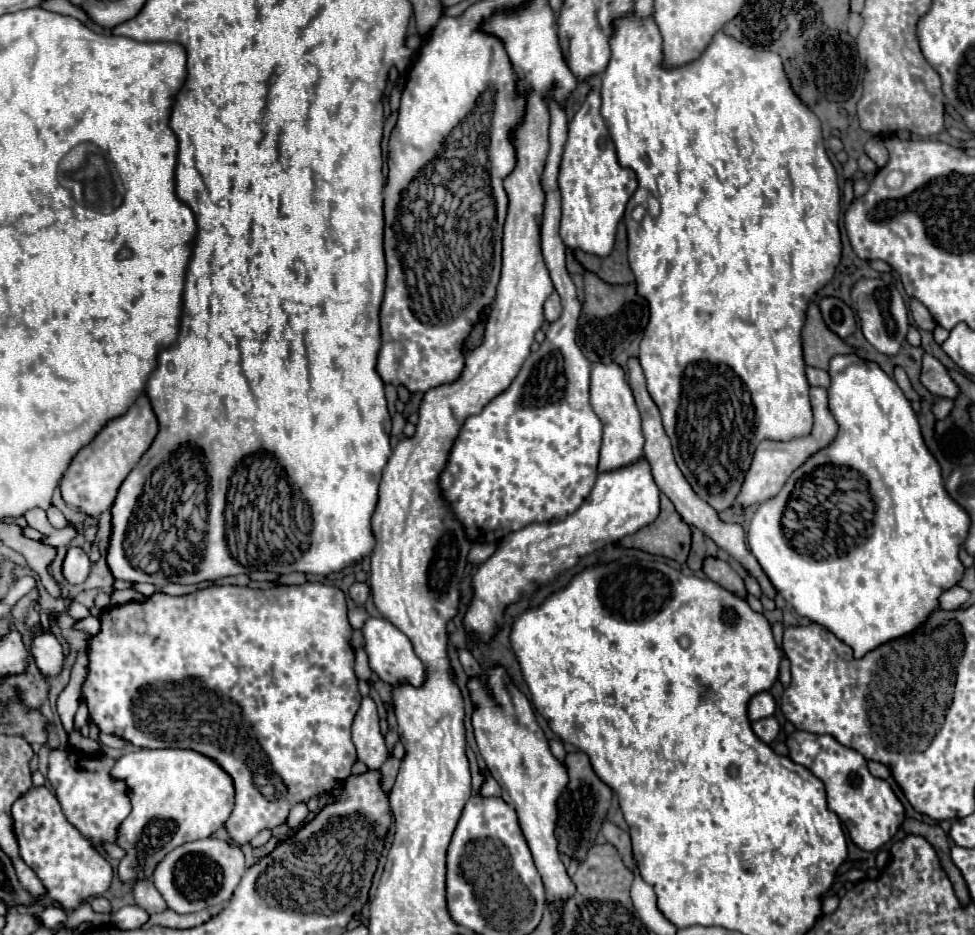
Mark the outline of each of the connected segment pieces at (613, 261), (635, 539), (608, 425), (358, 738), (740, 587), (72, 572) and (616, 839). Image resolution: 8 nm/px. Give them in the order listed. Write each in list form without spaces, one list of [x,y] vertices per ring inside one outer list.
[[[623,222],[619,224],[617,242],[615,242],[615,248],[609,256],[599,258],[599,256],[587,254],[583,250],[575,250],[575,256],[585,270],[595,272],[601,280],[605,280],[609,284],[635,282],[635,276],[633,276],[633,272],[629,268],[629,262],[627,262],[627,232],[625,232]]]
[[[661,494],[659,518],[653,524],[641,528],[639,532],[625,536],[621,544],[627,548],[645,550],[649,554],[667,556],[683,564],[691,548],[691,526],[681,520],[671,500],[665,494]]]
[[[617,362],[591,364],[591,406],[599,416],[599,420],[603,422],[603,446],[599,458],[599,472],[619,468],[623,464],[631,464],[639,460],[645,442],[641,434],[641,418],[631,388],[625,380],[625,370]]]
[[[367,696],[353,722],[353,744],[357,748],[359,762],[367,764],[369,770],[379,770],[387,760],[387,746],[379,732],[379,716],[375,702]]]
[[[707,558],[705,560],[705,566],[703,566],[703,572],[709,580],[717,582],[719,586],[723,586],[725,590],[733,592],[735,596],[747,600],[747,590],[745,590],[745,584],[743,584],[743,578],[723,560],[719,558]]]
[[[69,548],[65,564],[63,564],[63,574],[71,584],[81,584],[91,572],[91,562],[89,556],[81,548]]]
[[[609,818],[603,820],[603,828],[601,830],[603,830],[605,840],[619,850],[619,854],[623,856],[627,868],[631,868],[631,838],[629,838],[629,834],[625,830],[621,830],[619,826],[615,826]]]

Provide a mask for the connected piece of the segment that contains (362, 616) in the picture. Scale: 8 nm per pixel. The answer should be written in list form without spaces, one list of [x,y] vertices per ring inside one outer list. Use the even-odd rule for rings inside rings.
[[[362,607],[354,608],[348,612],[349,623],[353,630],[360,629],[368,617],[368,613]]]

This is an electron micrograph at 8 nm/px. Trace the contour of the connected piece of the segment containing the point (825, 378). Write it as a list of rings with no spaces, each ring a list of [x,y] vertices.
[[[805,368],[805,374],[807,374],[807,380],[809,380],[809,386],[823,386],[823,388],[829,386],[829,374],[825,370]]]

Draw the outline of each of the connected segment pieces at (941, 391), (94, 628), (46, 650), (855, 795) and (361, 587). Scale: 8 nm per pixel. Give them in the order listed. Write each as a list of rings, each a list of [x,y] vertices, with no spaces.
[[[923,354],[921,362],[921,384],[935,396],[943,398],[955,398],[957,396],[957,384],[949,378],[947,368],[931,354]]]
[[[89,616],[89,618],[83,618],[83,620],[79,620],[77,622],[77,628],[79,630],[85,630],[85,632],[89,632],[89,634],[99,634],[99,630],[101,630],[101,622],[95,618],[95,616]]]
[[[51,632],[37,636],[31,644],[31,654],[43,676],[55,678],[63,670],[63,648]]]
[[[801,730],[793,732],[785,744],[789,748],[789,758],[795,764],[805,766],[813,776],[817,776],[825,784],[827,806],[845,824],[849,838],[857,848],[873,852],[895,836],[895,832],[905,820],[903,804],[885,780],[875,778],[867,770],[867,760],[859,752],[839,744],[829,734],[817,736]]]
[[[355,582],[355,584],[349,588],[349,598],[351,598],[357,606],[363,606],[363,604],[367,602],[367,598],[369,598],[369,586]]]

